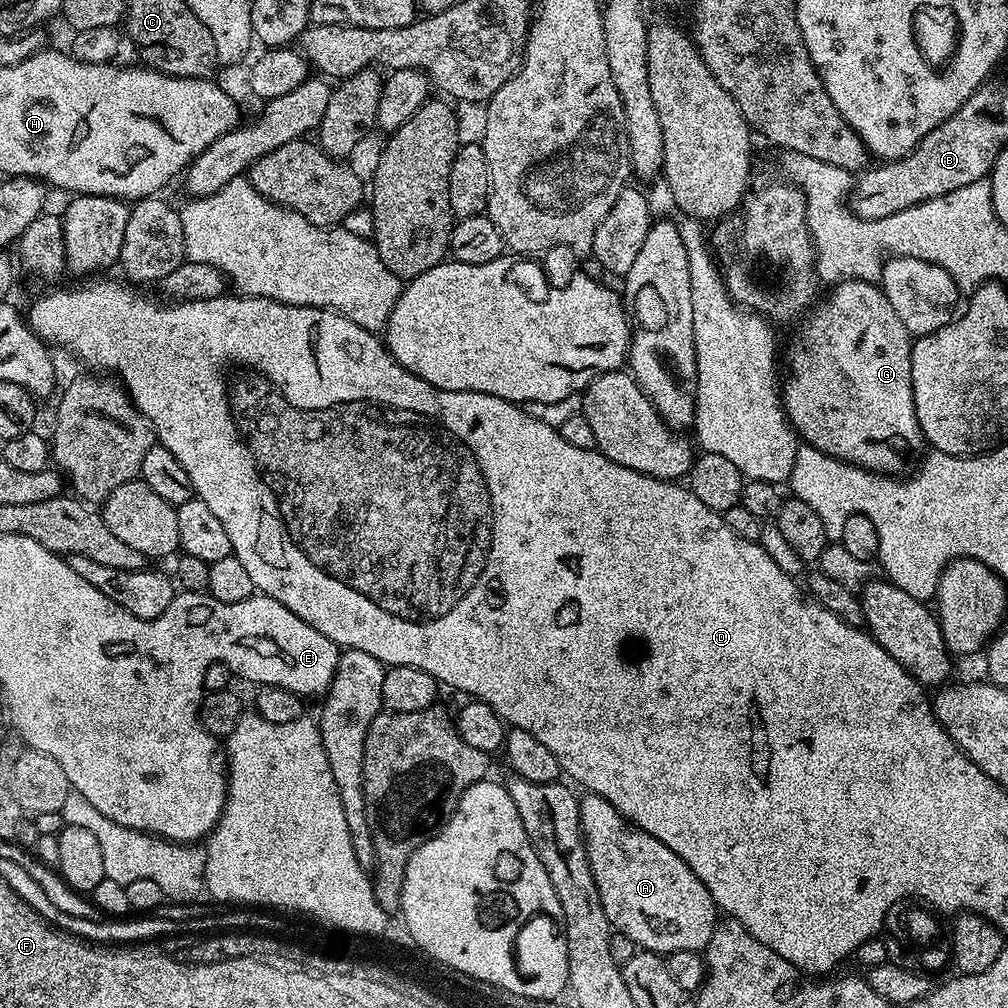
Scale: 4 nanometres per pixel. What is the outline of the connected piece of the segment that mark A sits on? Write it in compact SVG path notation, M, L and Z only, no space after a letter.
M584 794L580 801L580 832L584 835L584 849L590 862L592 880L598 886L598 898L606 918L612 923L615 931L626 934L636 943L637 949L657 954L669 954L676 951L699 953L708 947L714 934L718 919L716 903L710 898L710 890L658 838L646 834L634 824L629 824L610 802L601 796Z

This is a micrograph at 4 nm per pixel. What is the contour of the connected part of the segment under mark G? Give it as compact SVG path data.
M843 279L831 288L832 293L799 321L800 329L792 340L788 377L782 380L785 417L807 447L817 448L835 460L847 460L867 472L899 477L909 471L908 459L922 445L912 389L913 337L902 326L902 318L890 306L883 288L873 281Z

